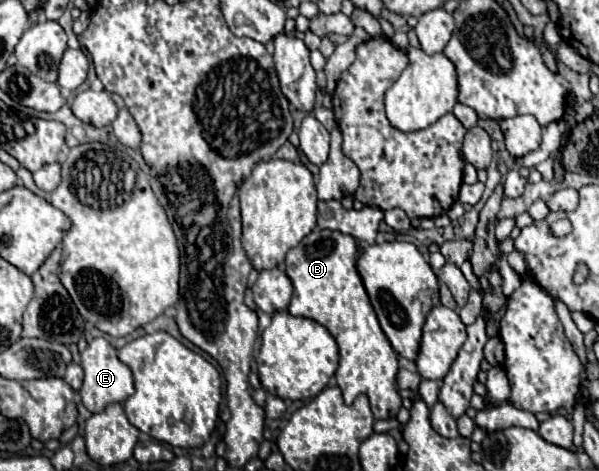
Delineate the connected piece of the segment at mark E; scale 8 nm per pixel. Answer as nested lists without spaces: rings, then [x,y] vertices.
[[[103,337],[93,339],[85,347],[85,351],[81,353],[81,367],[85,371],[85,379],[83,379],[83,387],[81,387],[79,395],[81,395],[83,405],[91,413],[99,413],[107,405],[111,405],[111,403],[123,403],[127,397],[131,397],[131,393],[135,393],[131,369],[125,363],[119,361],[115,347],[107,339],[103,339]]]

